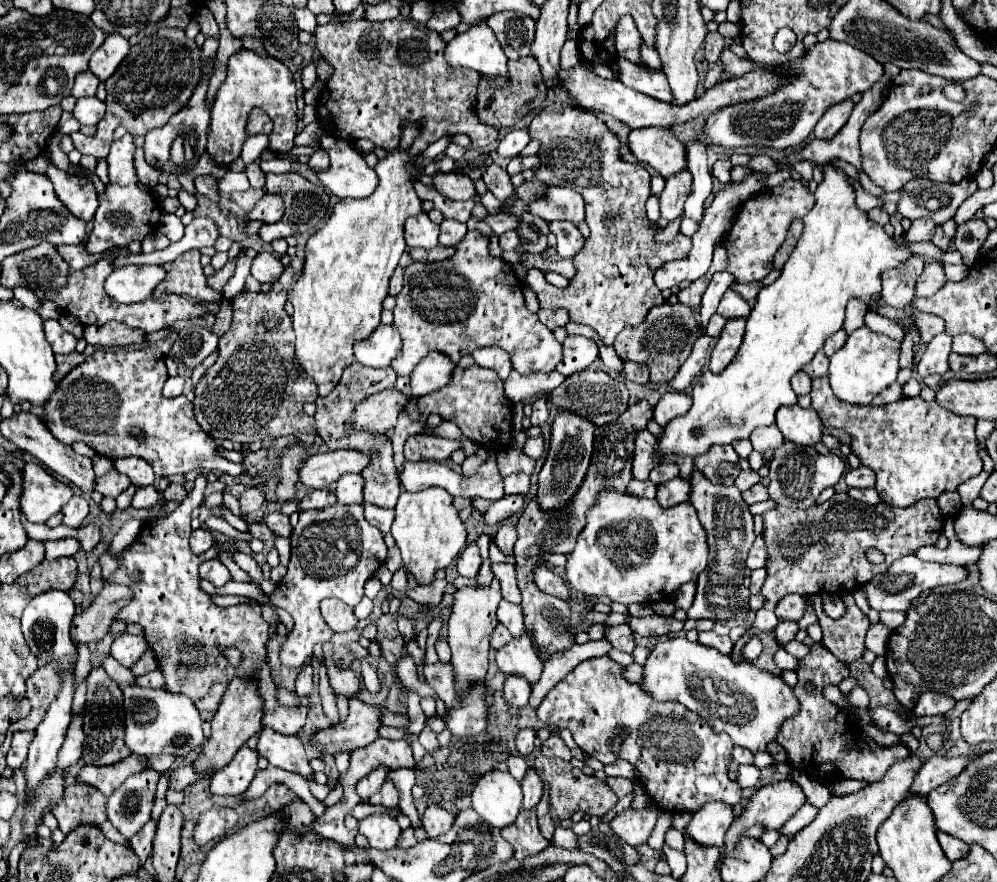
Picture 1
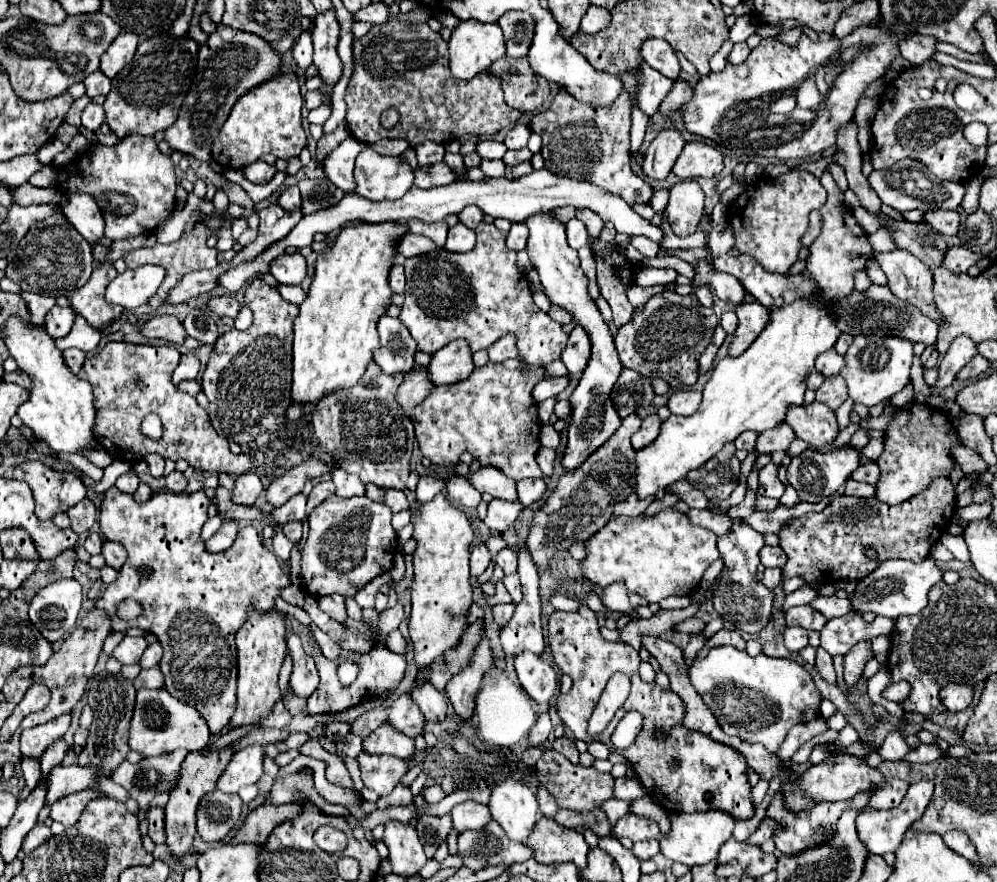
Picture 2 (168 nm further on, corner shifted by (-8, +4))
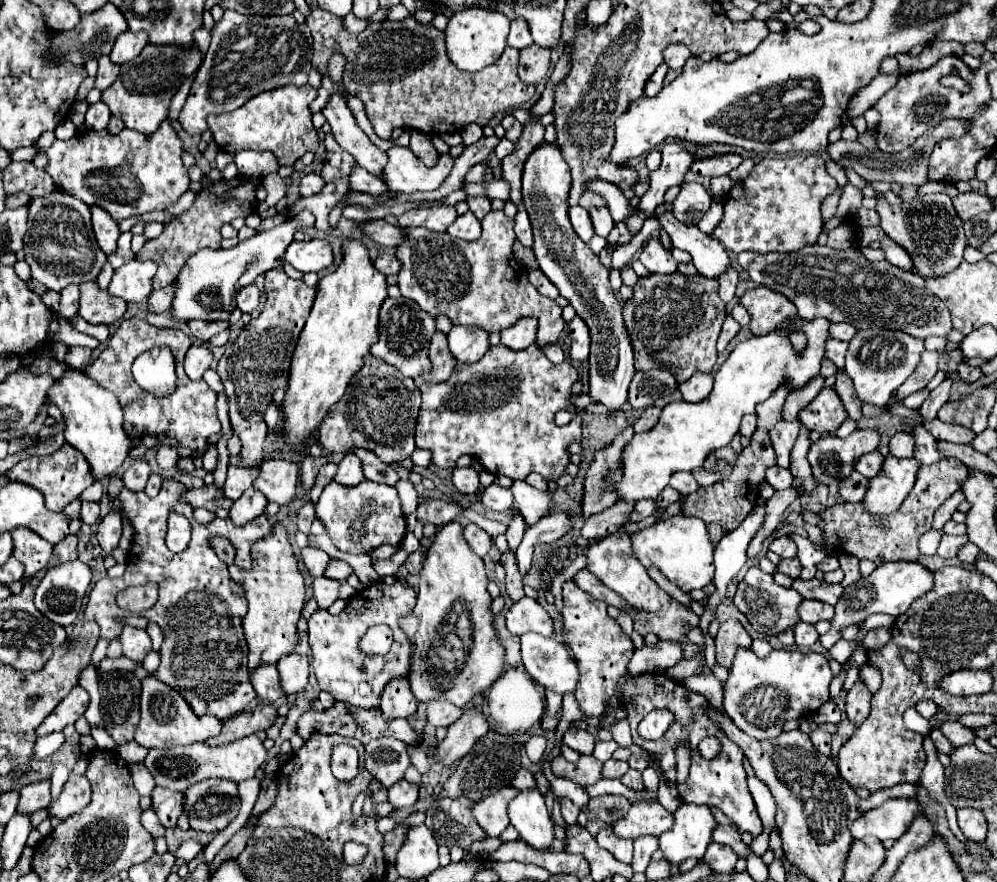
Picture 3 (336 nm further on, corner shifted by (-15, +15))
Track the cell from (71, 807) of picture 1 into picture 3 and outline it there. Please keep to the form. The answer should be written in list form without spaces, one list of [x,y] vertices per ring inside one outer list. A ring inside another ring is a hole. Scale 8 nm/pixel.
[[[70,773],[70,779],[64,783],[64,789],[56,801],[48,805],[50,817],[66,819],[68,815],[80,813],[90,801],[90,781],[84,775]]]

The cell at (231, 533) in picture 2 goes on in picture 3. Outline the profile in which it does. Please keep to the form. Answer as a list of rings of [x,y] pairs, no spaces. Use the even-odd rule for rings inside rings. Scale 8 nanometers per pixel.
[[[250,487],[250,489],[246,489],[246,491],[234,501],[234,505],[232,505],[232,509],[230,509],[230,519],[232,519],[234,525],[244,525],[244,523],[248,523],[248,521],[260,517],[260,515],[264,513],[266,505],[268,505],[266,497],[264,497],[258,489]]]

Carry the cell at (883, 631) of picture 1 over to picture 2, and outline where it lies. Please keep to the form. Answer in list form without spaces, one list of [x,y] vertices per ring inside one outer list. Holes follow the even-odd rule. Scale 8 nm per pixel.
[[[877,636],[877,638],[871,640],[871,644],[873,644],[875,658],[877,658],[881,664],[885,664],[885,662],[887,662],[887,652],[889,652],[889,646],[891,646],[889,636]]]

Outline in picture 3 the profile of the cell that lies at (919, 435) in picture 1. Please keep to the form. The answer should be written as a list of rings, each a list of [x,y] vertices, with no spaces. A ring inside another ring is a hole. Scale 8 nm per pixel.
[[[888,453],[882,471],[874,479],[870,479],[870,489],[862,503],[868,505],[868,511],[878,515],[896,511],[904,497],[912,491],[918,469],[920,461],[916,461],[916,457],[898,459]]]

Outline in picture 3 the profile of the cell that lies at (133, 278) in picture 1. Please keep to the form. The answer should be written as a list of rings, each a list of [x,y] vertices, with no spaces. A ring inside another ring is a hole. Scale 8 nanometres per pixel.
[[[130,261],[114,271],[108,291],[124,301],[144,301],[152,293],[152,277],[156,275],[154,261]]]

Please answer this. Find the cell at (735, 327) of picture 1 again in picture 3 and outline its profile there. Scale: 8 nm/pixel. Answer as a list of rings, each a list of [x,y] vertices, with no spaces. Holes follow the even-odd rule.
[[[756,287],[746,291],[740,297],[740,303],[744,303],[744,307],[752,317],[748,327],[754,335],[770,333],[772,329],[780,327],[784,319],[796,315],[796,307],[792,305],[792,301],[788,301],[786,297],[780,297],[778,293],[766,287]]]

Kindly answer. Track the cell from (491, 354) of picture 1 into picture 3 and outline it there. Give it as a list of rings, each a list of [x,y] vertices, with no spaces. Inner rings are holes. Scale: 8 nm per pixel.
[[[526,317],[524,321],[518,321],[516,327],[502,331],[502,345],[512,349],[512,351],[522,351],[534,343],[536,329],[538,329],[536,319]]]

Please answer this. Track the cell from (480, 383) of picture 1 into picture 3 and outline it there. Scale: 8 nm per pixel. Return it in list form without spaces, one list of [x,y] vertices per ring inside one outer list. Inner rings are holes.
[[[504,345],[490,347],[484,359],[476,365],[460,365],[456,363],[454,379],[428,385],[416,379],[416,385],[422,393],[422,407],[416,425],[416,447],[432,451],[432,463],[438,467],[456,467],[456,459],[460,455],[476,457],[486,471],[494,475],[506,475],[510,479],[524,479],[528,473],[540,473],[548,481],[556,481],[566,465],[568,465],[568,443],[580,441],[580,421],[582,417],[570,405],[570,387],[578,379],[578,373],[572,365],[562,363],[554,365],[536,345],[530,345],[522,353],[512,353],[504,349]],[[558,411],[570,411],[574,417],[568,425],[558,427],[554,423],[554,415]]]

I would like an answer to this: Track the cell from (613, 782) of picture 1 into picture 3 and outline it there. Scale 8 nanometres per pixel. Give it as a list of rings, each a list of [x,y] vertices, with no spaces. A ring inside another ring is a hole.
[[[628,769],[624,775],[622,775],[622,779],[620,779],[626,787],[630,787],[630,789],[634,789],[634,791],[640,791],[640,789],[644,789],[644,783],[642,783],[642,773],[640,771],[634,771],[634,769]]]

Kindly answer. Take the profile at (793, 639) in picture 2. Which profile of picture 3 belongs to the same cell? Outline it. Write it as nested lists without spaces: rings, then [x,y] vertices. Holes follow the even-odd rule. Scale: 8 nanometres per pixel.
[[[800,621],[794,627],[794,637],[796,637],[798,647],[810,647],[810,645],[814,645],[818,641],[818,631],[816,631],[814,625]]]

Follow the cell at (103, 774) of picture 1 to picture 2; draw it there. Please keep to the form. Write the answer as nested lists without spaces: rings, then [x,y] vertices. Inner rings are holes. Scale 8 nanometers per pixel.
[[[57,766],[53,772],[49,772],[49,788],[45,796],[45,804],[51,806],[55,800],[65,798],[73,792],[93,788],[93,778],[99,774],[99,770],[93,770],[89,766]]]

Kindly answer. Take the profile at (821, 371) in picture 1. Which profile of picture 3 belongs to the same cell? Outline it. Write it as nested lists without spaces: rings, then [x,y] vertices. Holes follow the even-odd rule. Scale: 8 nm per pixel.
[[[830,337],[826,341],[826,359],[830,359],[838,369],[844,369],[844,361],[846,361],[846,351],[848,351],[848,343]]]

